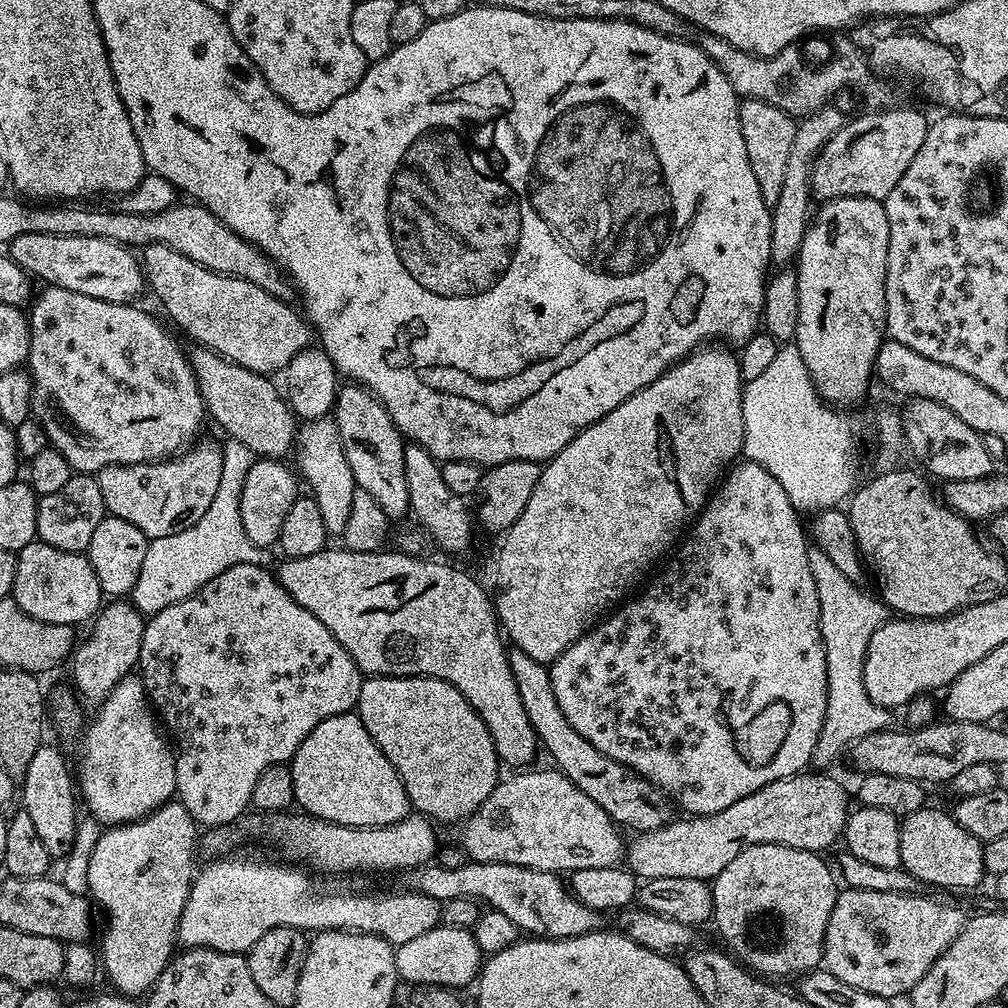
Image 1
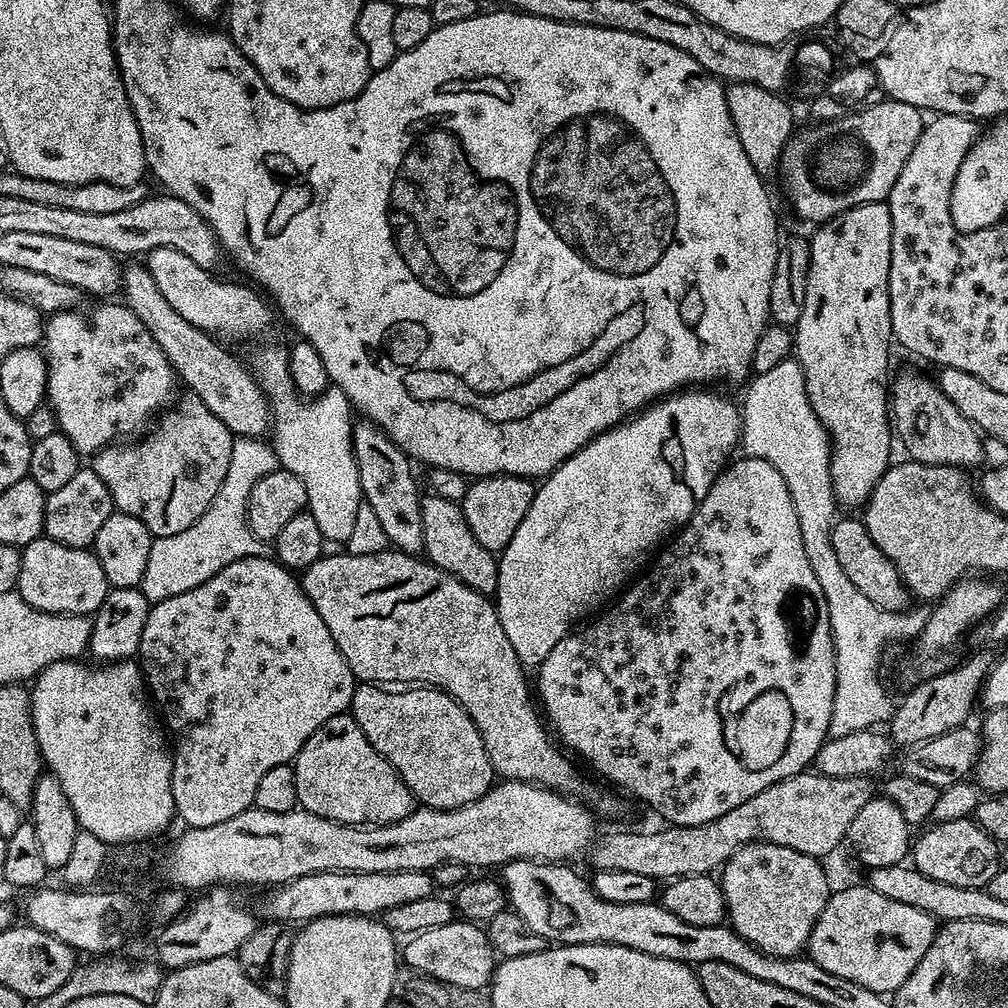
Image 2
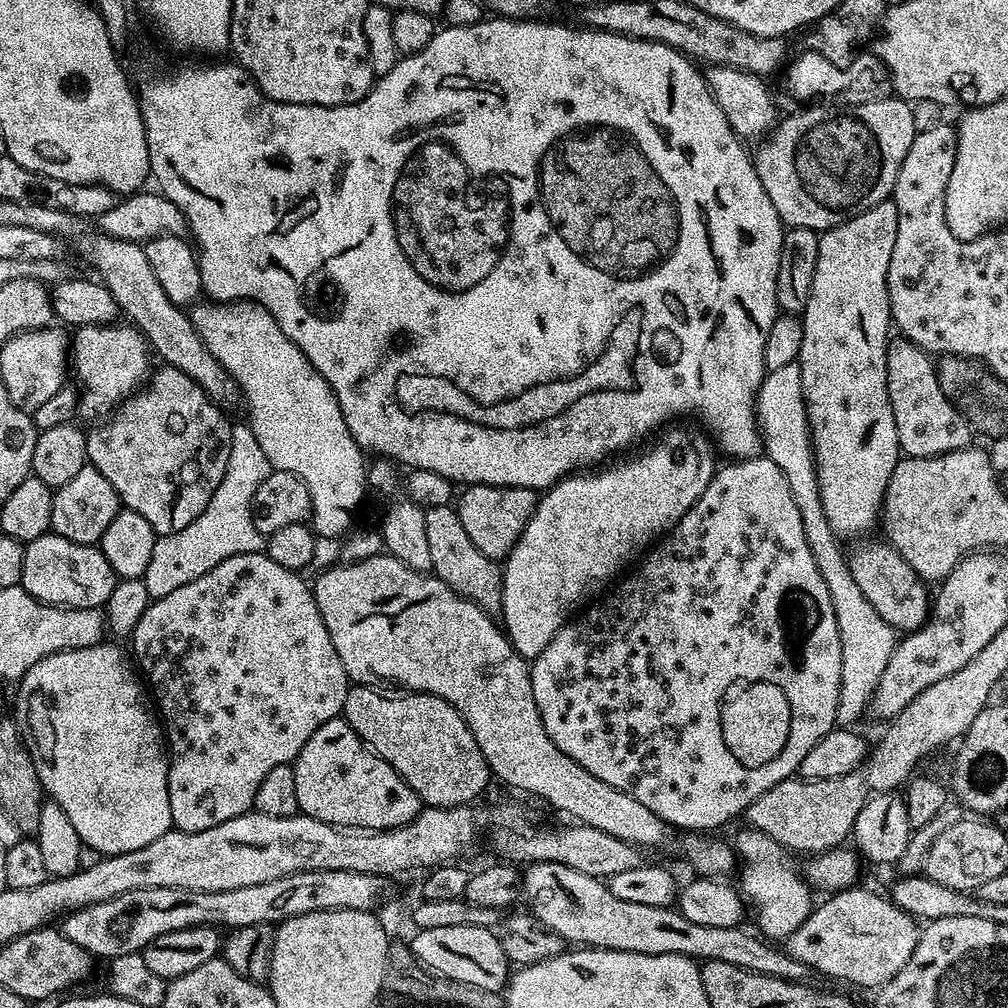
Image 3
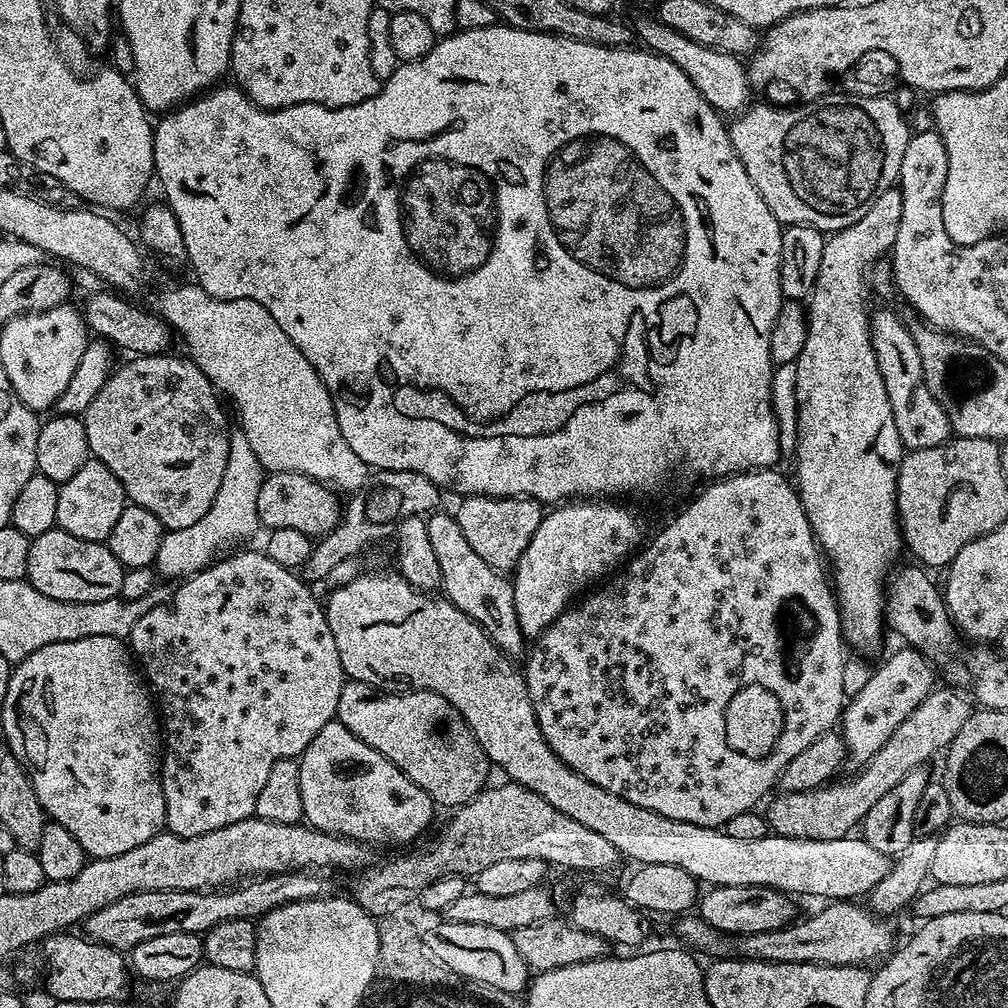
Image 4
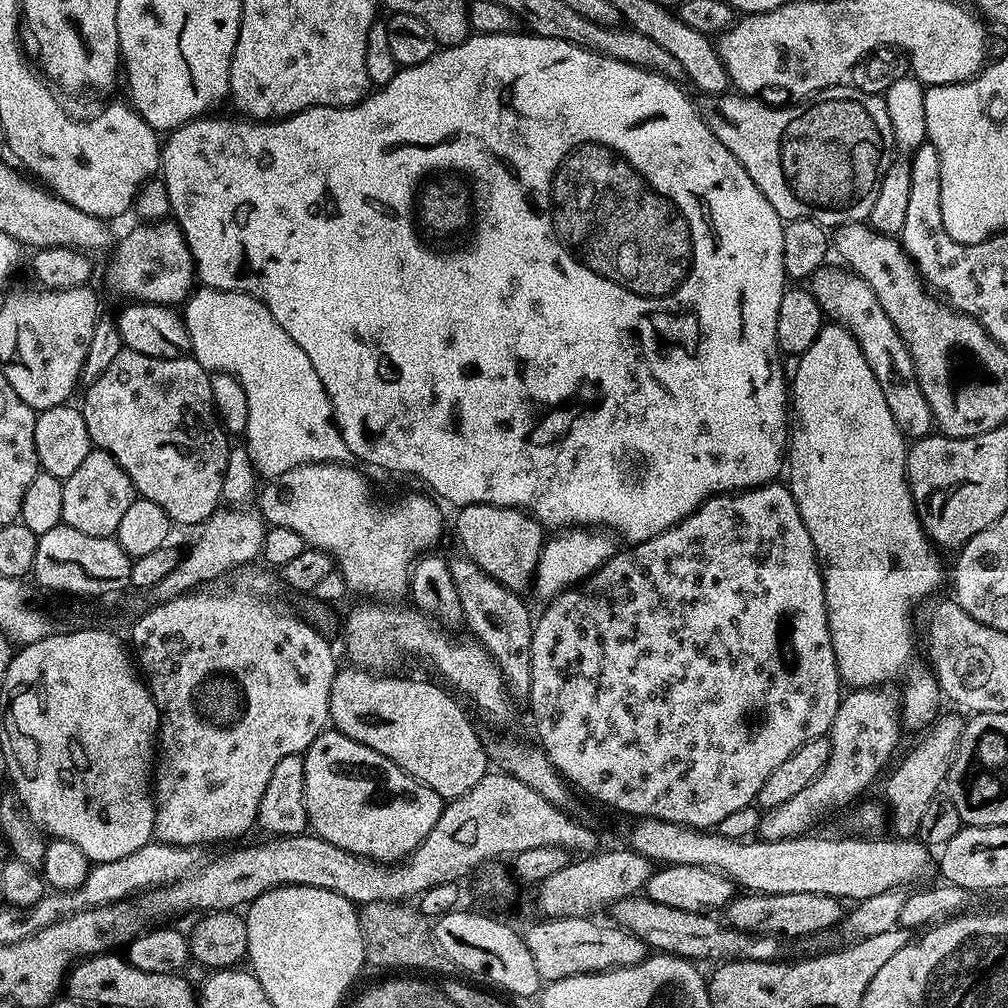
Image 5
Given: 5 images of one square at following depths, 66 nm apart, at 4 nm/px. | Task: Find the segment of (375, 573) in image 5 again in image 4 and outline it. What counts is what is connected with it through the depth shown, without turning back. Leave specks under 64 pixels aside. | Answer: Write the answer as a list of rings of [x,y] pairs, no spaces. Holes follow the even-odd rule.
[[[274,472],[265,475],[262,482],[262,490],[258,490],[258,518],[265,529],[289,528],[290,530],[302,530],[302,534],[319,538],[332,531],[340,523],[342,504],[337,493],[326,484],[310,478],[306,474],[297,472]]]

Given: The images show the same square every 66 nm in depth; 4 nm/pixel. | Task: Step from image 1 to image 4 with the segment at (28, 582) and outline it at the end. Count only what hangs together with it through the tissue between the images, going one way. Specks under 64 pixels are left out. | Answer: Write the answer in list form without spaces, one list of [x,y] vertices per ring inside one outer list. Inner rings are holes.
[[[58,527],[50,529],[41,536],[31,537],[31,542],[26,579],[35,590],[40,590],[49,598],[61,599],[62,602],[101,602],[102,599],[114,599],[120,596],[120,587],[126,569],[118,562],[118,558],[114,558],[107,543],[74,538],[74,534],[66,534]]]

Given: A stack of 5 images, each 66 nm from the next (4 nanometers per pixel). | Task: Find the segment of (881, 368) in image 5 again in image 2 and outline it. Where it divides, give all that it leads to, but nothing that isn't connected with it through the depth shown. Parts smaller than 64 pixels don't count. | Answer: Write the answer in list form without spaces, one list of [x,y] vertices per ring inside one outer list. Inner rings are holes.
[[[904,372],[890,384],[890,423],[895,439],[905,448],[907,459],[920,464],[954,466],[972,470],[983,461],[983,442],[976,425],[942,394],[939,383],[920,372]]]

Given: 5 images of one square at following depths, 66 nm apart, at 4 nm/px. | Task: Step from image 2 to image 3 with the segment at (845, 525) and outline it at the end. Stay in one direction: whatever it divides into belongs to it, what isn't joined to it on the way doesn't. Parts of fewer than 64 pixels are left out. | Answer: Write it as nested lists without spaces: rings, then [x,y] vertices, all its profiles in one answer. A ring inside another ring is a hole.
[[[880,540],[858,544],[852,550],[849,549],[846,559],[858,590],[878,611],[884,622],[904,634],[917,632],[923,627],[930,608],[929,593],[928,596],[924,593],[925,581],[890,544]]]

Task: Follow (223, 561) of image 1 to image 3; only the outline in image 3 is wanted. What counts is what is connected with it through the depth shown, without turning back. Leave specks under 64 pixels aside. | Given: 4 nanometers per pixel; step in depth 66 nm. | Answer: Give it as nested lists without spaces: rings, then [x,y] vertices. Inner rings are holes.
[[[233,423],[226,474],[222,474],[222,482],[218,482],[214,498],[206,502],[206,510],[202,510],[190,526],[169,536],[156,537],[150,566],[146,566],[142,577],[149,597],[171,594],[173,590],[178,590],[178,586],[186,586],[186,582],[194,582],[194,578],[202,578],[202,574],[214,570],[218,562],[234,558],[234,554],[265,551],[266,537],[260,533],[258,526],[254,526],[252,503],[254,494],[258,494],[258,486],[262,486],[273,471],[270,458],[266,458],[262,446],[258,446],[258,438],[254,438],[247,423]]]

